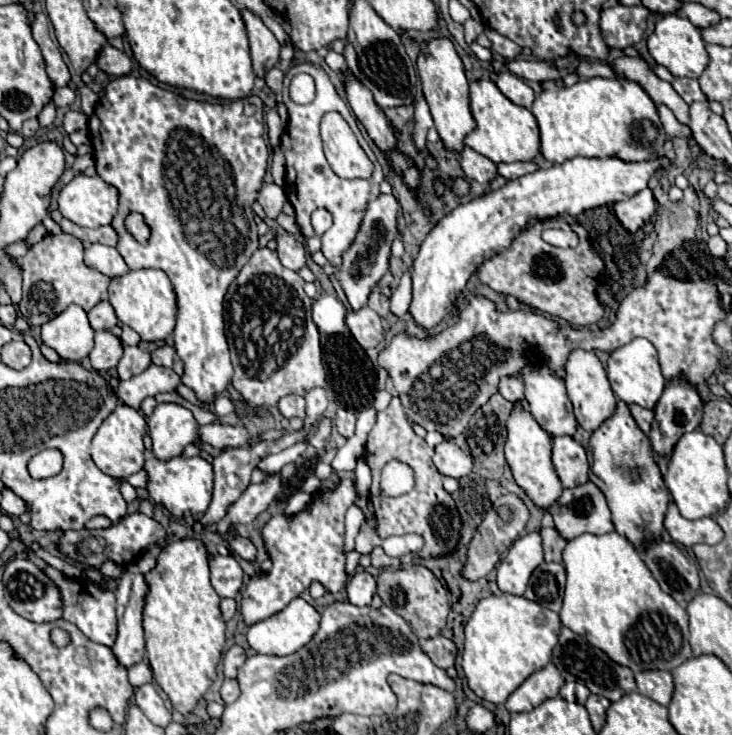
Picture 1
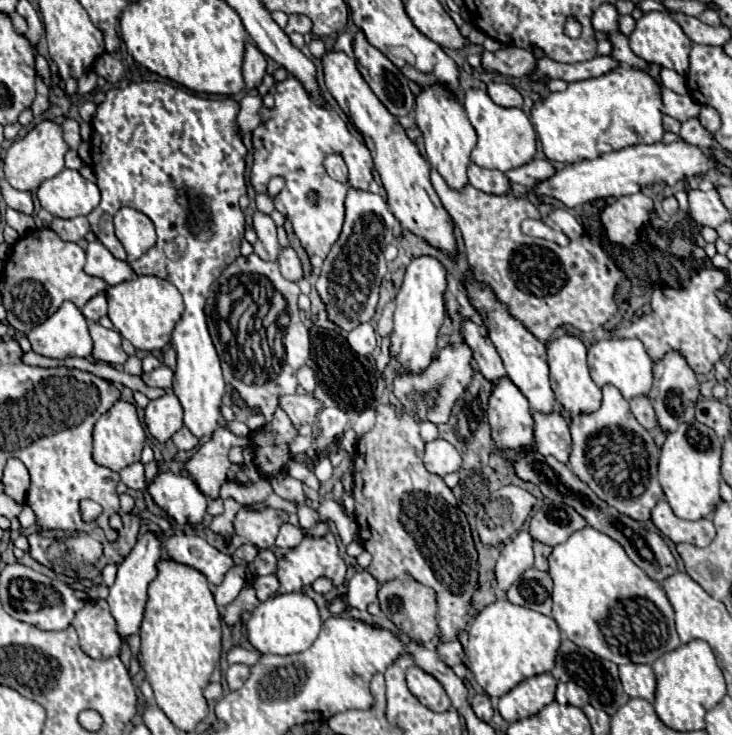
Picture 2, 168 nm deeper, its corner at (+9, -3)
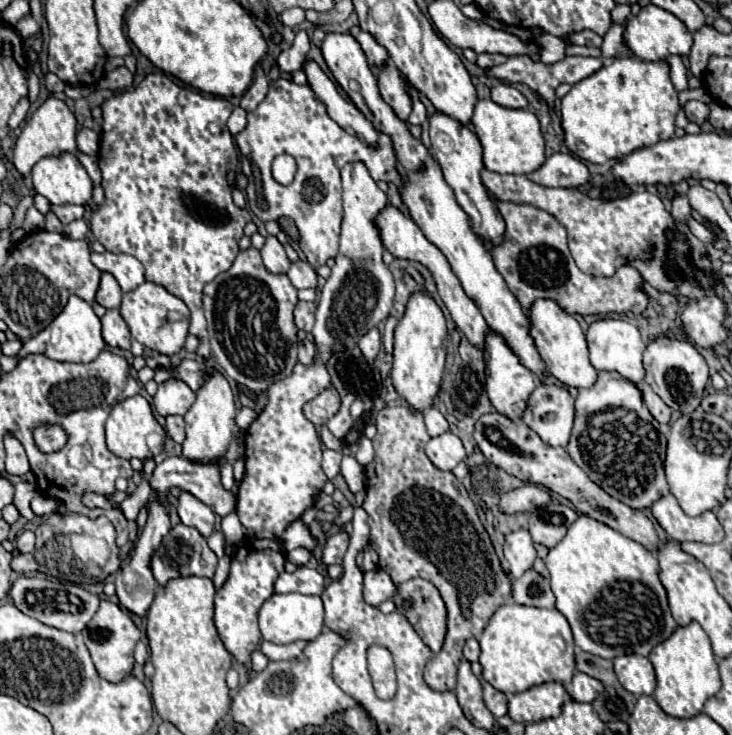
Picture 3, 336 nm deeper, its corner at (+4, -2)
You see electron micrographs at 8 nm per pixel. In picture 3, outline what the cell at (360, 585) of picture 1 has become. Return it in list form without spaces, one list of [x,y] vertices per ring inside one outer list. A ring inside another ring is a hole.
[[[371,570],[365,572],[365,602],[371,606],[379,606],[383,600],[389,600],[397,594],[397,586],[391,580],[391,576],[383,570]]]

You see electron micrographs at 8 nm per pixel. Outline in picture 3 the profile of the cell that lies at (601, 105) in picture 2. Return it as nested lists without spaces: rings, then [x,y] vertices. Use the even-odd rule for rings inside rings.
[[[617,56],[611,62],[603,64],[589,78],[573,84],[573,88],[561,100],[565,144],[575,156],[579,156],[585,162],[593,162],[593,164],[605,164],[611,158],[621,158],[639,148],[653,146],[661,140],[673,138],[677,112],[679,112],[679,98],[669,78],[669,62],[667,60],[643,62],[643,60],[629,58],[629,56]]]

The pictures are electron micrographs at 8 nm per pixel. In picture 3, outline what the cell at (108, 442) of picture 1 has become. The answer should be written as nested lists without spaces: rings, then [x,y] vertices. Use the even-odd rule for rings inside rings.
[[[141,394],[115,404],[111,414],[109,414],[109,418],[107,418],[107,422],[105,422],[105,430],[107,430],[107,446],[109,446],[109,450],[113,454],[117,454],[119,458],[125,458],[125,460],[153,458],[155,454],[159,454],[163,450],[165,438],[167,438],[163,426],[153,416],[153,410],[151,410],[149,402]],[[153,432],[157,432],[157,438],[149,440],[149,436]]]

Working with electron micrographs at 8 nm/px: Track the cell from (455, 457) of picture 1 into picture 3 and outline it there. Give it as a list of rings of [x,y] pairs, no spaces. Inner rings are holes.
[[[445,432],[441,436],[431,438],[425,446],[425,454],[441,470],[453,470],[459,462],[467,458],[461,440],[453,432]]]

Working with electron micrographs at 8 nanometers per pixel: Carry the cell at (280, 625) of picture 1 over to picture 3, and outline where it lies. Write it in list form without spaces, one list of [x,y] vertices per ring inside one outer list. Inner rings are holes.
[[[273,594],[259,612],[259,628],[263,640],[275,644],[289,644],[295,640],[315,640],[323,628],[323,602],[319,596],[305,596],[305,594]]]

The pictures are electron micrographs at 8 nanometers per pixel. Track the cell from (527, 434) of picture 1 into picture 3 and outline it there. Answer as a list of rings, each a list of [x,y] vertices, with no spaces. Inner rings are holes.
[[[489,330],[485,336],[485,364],[487,364],[487,394],[491,404],[499,414],[505,414],[507,418],[513,420],[521,418],[525,410],[525,398],[529,398],[529,394],[537,386],[535,374],[521,364],[519,356],[509,348],[505,338],[493,330]]]

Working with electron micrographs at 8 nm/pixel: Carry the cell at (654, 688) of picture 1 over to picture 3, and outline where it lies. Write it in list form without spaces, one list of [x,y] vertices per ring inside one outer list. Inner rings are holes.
[[[639,654],[617,656],[613,660],[613,668],[619,684],[631,694],[635,696],[653,694],[653,686],[655,686],[653,664],[645,656],[639,656]]]

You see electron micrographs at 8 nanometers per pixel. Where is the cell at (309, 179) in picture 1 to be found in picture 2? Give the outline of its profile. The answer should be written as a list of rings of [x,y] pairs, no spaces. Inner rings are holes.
[[[288,77],[274,85],[274,109],[262,111],[262,123],[252,133],[254,143],[254,167],[252,185],[260,193],[266,189],[266,177],[282,177],[286,187],[280,191],[274,207],[292,221],[294,233],[300,239],[308,255],[326,257],[336,243],[344,223],[344,199],[348,189],[366,191],[373,181],[373,160],[364,143],[356,141],[348,131],[348,125],[326,101],[318,105],[304,85]],[[330,151],[340,151],[348,165],[348,181],[340,183],[328,177],[322,167],[322,157]]]

